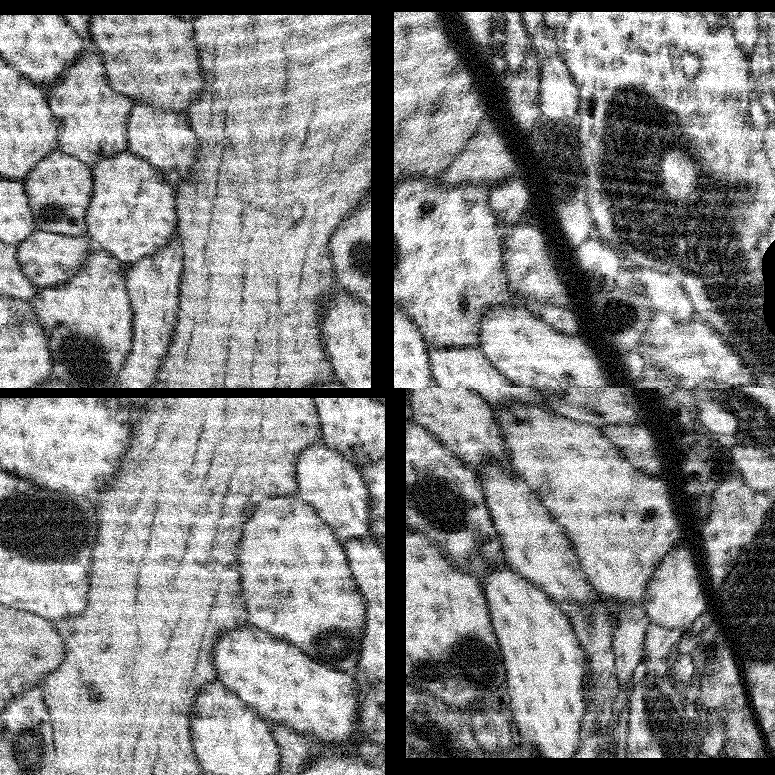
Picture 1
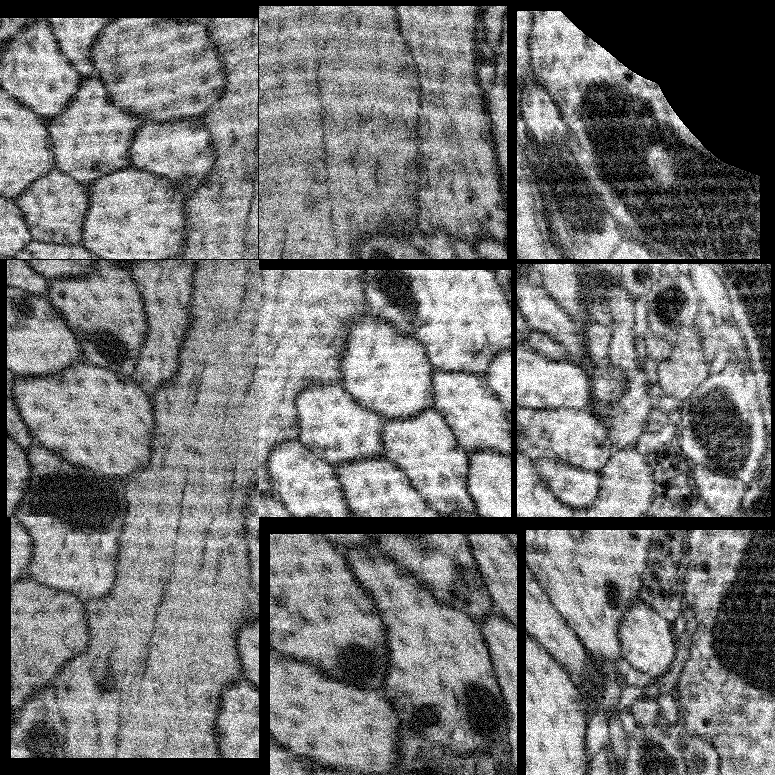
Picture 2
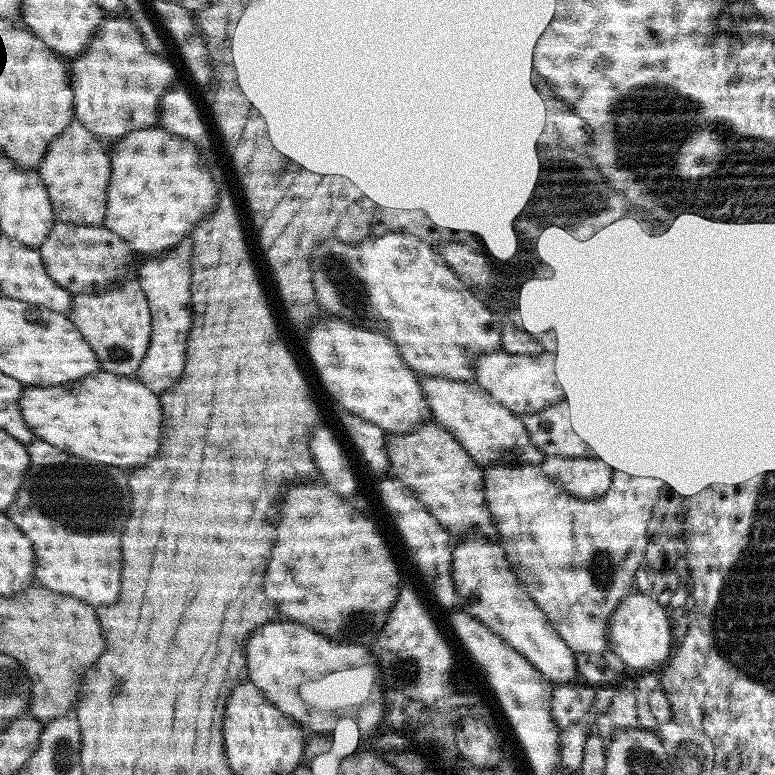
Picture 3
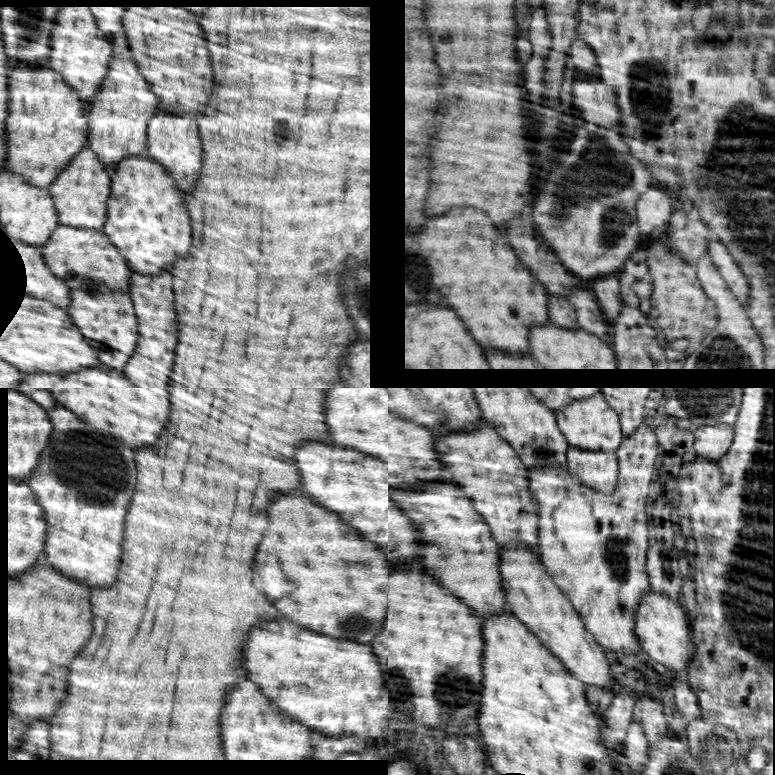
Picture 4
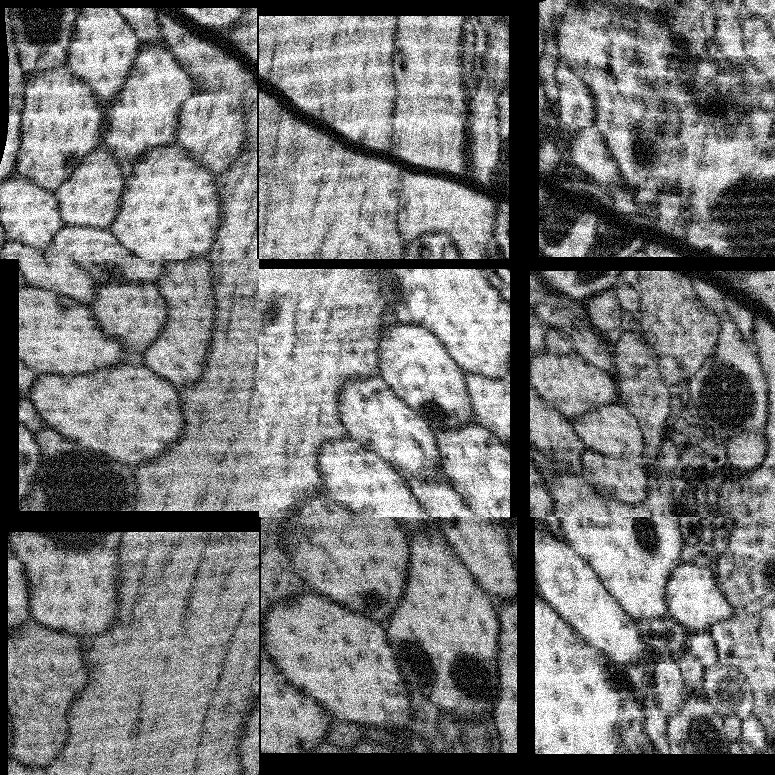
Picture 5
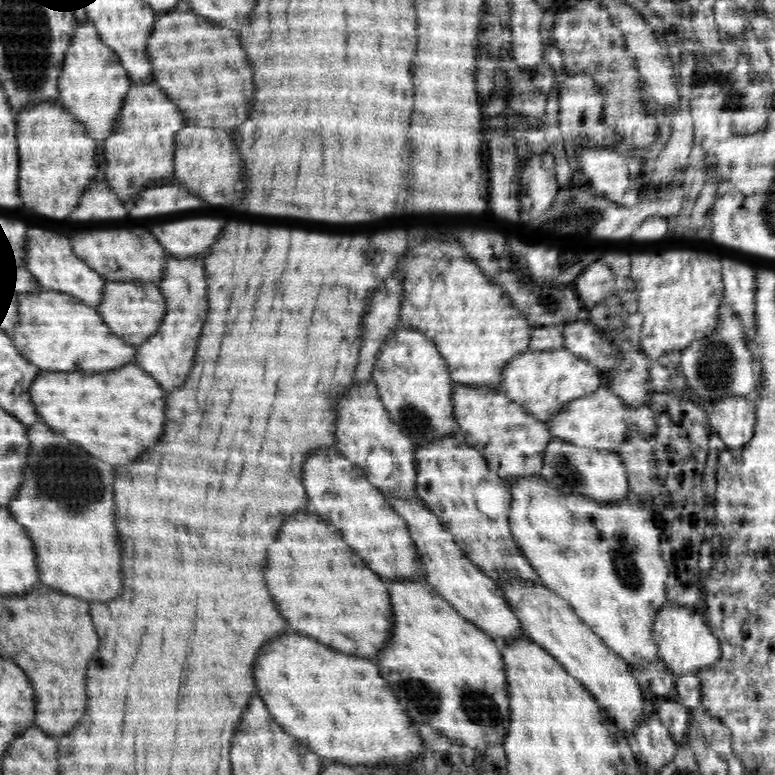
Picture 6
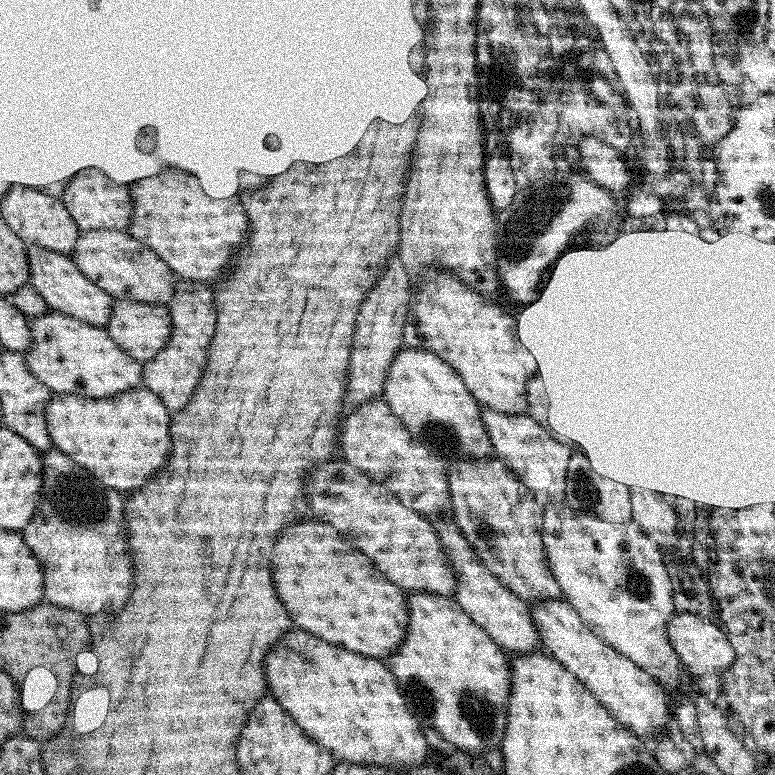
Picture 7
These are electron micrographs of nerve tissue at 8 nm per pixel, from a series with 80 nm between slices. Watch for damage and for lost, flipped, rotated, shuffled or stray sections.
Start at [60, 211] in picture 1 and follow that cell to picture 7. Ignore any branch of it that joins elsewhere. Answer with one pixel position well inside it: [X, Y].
[100, 202]

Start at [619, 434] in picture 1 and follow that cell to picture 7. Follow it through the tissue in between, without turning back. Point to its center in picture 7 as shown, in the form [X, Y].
[592, 490]

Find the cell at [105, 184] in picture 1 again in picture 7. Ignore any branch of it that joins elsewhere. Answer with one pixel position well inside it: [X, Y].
[196, 226]

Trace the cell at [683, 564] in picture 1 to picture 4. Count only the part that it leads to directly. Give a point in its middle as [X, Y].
[663, 632]

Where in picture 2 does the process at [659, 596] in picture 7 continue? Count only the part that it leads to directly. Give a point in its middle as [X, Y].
[586, 570]

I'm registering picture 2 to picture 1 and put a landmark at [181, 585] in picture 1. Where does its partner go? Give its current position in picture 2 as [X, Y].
[193, 561]

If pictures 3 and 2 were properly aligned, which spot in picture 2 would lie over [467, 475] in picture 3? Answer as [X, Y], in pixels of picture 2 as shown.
[462, 469]

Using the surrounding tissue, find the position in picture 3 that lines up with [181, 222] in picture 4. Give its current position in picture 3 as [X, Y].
[212, 195]

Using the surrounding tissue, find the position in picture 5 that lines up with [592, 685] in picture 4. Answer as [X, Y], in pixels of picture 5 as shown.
[612, 650]

